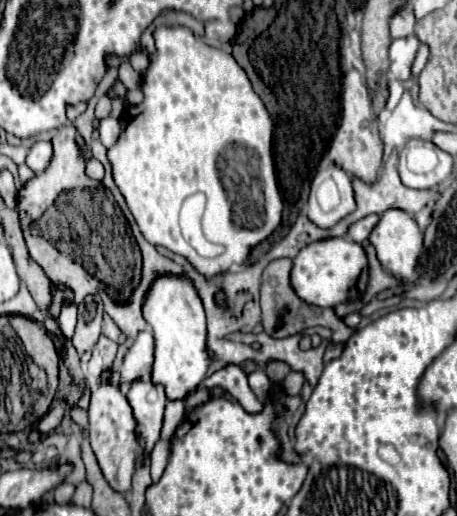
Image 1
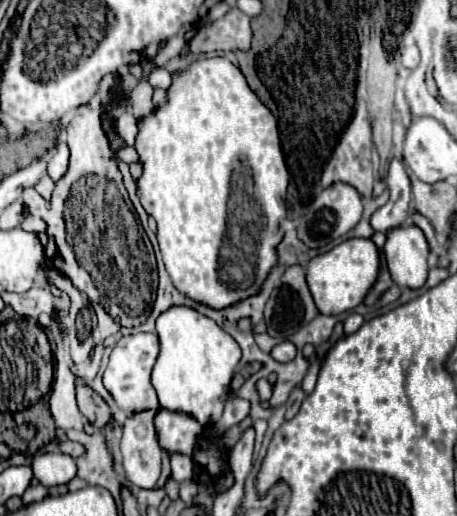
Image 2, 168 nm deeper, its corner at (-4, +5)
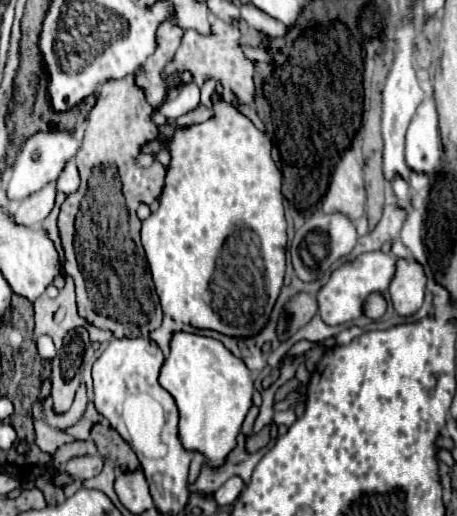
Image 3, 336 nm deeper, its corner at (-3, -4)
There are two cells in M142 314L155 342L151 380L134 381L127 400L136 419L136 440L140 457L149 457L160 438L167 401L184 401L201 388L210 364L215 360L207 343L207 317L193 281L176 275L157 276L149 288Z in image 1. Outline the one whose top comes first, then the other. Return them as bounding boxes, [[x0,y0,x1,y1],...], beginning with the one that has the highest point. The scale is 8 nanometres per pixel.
[[142,275,215,401],[127,380,168,457]]

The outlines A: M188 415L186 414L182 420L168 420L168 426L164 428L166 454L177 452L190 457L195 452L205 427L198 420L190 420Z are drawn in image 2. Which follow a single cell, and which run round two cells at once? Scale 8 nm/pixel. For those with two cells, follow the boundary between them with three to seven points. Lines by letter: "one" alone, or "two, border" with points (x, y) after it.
A: one

